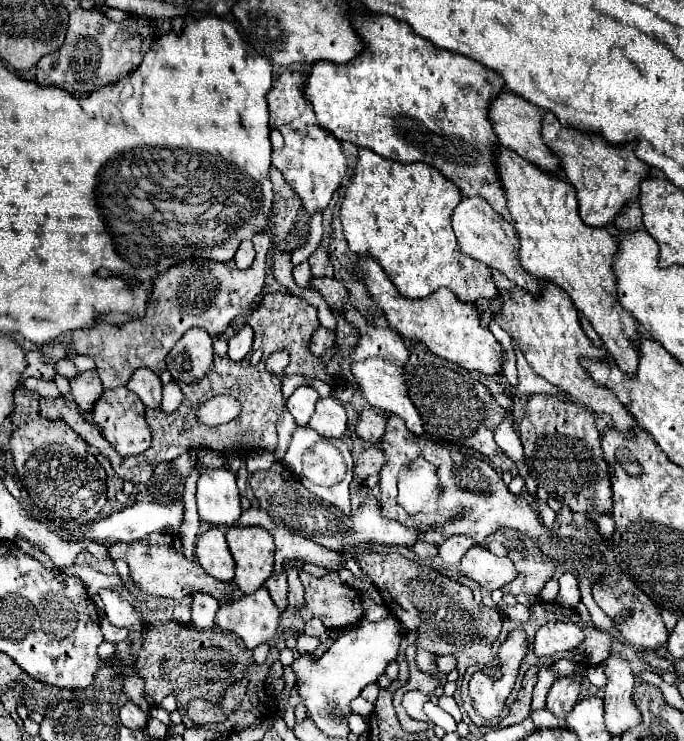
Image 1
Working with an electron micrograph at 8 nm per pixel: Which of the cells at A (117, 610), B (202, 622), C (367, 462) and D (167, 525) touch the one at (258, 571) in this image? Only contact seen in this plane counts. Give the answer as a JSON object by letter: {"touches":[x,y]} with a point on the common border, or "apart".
{"A":"apart","B":"apart","C":"apart","D":"apart"}

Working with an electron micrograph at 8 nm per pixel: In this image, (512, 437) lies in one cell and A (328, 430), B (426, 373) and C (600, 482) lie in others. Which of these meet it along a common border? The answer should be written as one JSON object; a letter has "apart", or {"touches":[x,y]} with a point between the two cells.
{"A":"apart","B":{"touches":[497,444]},"C":{"touches":[522,446]}}

